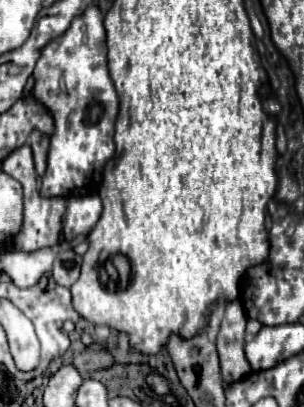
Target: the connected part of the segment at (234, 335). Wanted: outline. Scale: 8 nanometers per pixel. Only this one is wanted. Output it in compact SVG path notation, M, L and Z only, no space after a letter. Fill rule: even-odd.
M232 301L226 305L226 313L220 325L220 333L216 339L222 379L226 383L240 381L252 369L244 355L244 331L246 331L246 313L240 301Z

